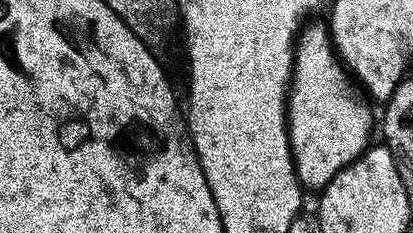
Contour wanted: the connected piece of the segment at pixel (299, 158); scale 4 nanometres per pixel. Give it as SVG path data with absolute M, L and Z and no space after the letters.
M325 26L309 27L301 32L296 44L294 77L286 104L286 125L290 134L290 151L294 155L294 169L298 174L298 180L302 182L307 192L321 193L344 168L351 167L361 155L370 150L372 146L370 138L376 135L376 115L374 119L373 113L370 112L371 104L360 94L342 60L338 58L329 30Z

